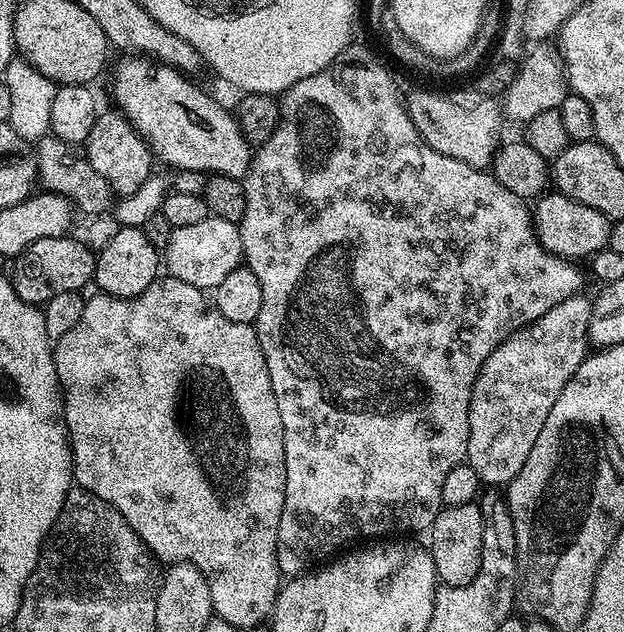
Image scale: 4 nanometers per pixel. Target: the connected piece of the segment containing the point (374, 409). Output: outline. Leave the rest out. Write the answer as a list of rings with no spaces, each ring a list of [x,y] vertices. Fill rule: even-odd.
[[[349,48],[346,53],[349,63],[342,65],[333,63],[306,79],[298,79],[298,83],[294,83],[286,90],[287,116],[277,125],[274,135],[255,150],[252,168],[248,170],[242,181],[246,195],[246,215],[242,215],[238,224],[242,235],[244,261],[246,268],[254,271],[254,275],[258,275],[258,283],[262,286],[262,311],[258,311],[258,319],[254,324],[258,343],[262,347],[262,355],[266,355],[266,371],[270,371],[270,387],[274,387],[274,399],[278,399],[278,412],[282,414],[282,443],[286,447],[286,499],[282,507],[282,519],[278,523],[276,562],[281,574],[288,579],[309,572],[317,563],[327,562],[333,554],[352,543],[347,543],[347,541],[352,541],[355,537],[384,539],[389,535],[412,535],[408,533],[420,533],[423,529],[424,532],[431,530],[434,519],[445,506],[442,487],[446,483],[446,475],[450,475],[454,467],[465,464],[468,456],[468,440],[470,439],[468,408],[472,402],[472,387],[480,374],[480,369],[483,368],[490,354],[510,335],[514,335],[519,329],[524,329],[542,315],[546,315],[546,311],[562,303],[562,299],[570,299],[581,292],[580,273],[572,266],[575,264],[569,258],[557,257],[556,254],[541,247],[540,240],[536,238],[529,202],[523,197],[514,195],[514,191],[506,191],[506,187],[502,187],[502,183],[498,183],[488,169],[475,169],[472,165],[462,163],[458,159],[450,159],[450,155],[442,155],[429,147],[418,135],[408,114],[408,107],[402,93],[400,97],[400,89],[396,86],[395,79],[388,74],[387,69],[380,62],[376,61],[375,55],[370,50],[351,49]]]

